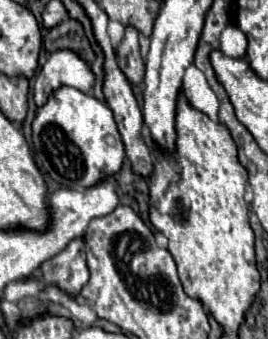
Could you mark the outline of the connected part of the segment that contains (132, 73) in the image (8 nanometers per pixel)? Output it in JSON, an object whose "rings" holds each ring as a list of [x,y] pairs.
{"rings":[[[134,29],[126,31],[124,39],[116,49],[116,55],[118,55],[118,67],[126,75],[128,83],[140,85],[144,81],[144,59],[140,55],[138,33],[134,33]]]}

